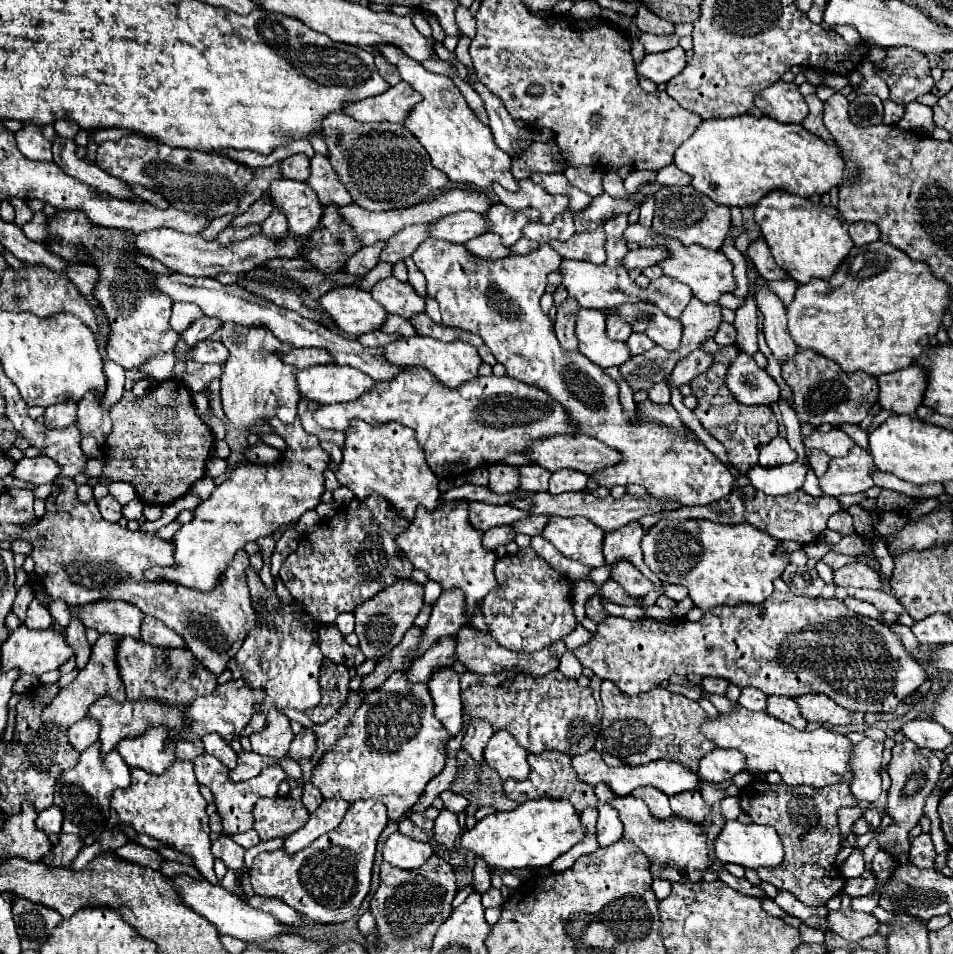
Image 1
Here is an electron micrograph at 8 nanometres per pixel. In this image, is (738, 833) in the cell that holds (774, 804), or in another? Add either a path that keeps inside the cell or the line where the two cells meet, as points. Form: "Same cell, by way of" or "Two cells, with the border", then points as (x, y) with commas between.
Two cells, with the border (753, 822), (774, 827), (782, 840), (784, 850), (784, 858), (781, 865), (762, 867), (756, 870)

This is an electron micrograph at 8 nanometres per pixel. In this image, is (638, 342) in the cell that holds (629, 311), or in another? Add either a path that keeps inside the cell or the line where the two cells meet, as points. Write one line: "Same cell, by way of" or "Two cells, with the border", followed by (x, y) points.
Two cells, with the border (633, 332), (645, 333), (646, 335), (648, 335), (648, 337), (650, 337), (650, 339), (652, 339), (652, 341), (654, 341), (655, 346)

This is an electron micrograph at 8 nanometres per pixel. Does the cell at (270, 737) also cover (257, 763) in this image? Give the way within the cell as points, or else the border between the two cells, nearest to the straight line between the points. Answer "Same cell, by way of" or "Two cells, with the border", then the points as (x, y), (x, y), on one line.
Two cells, with the border (252, 752), (257, 753), (258, 755), (270, 756), (279, 759)

